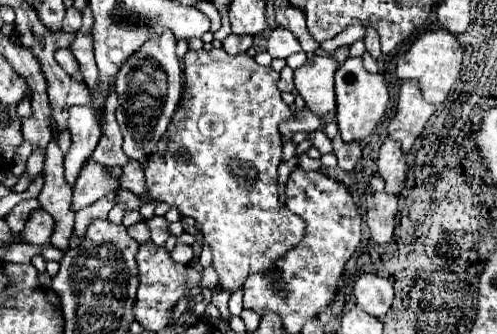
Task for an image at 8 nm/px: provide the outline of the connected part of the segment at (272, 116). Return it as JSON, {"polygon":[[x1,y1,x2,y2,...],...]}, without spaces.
{"polygon":[[211,49,211,51,187,51,185,55,185,89,183,89,183,101,177,107,177,113,173,115,173,121,165,133,165,137,159,141,157,151,151,155,147,167,145,167,145,179,147,179,147,189,151,201,165,201,171,207,177,207,183,217,193,217,201,225,201,233,211,247,213,253,213,267,219,275,219,281,223,289,235,291,237,287,243,285,247,275,251,273,269,273,279,257,283,257,289,249,293,249,301,239,305,231,305,223,301,217,293,215,289,209,279,207,279,177,277,177,277,167,281,163,281,133,279,133,279,123,287,121,293,111,283,103,281,91,277,89,277,79,279,73,275,73,271,67,259,65,253,57,247,53,241,55,229,55,225,49]]}

